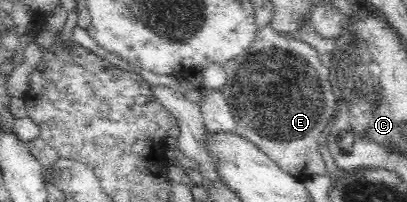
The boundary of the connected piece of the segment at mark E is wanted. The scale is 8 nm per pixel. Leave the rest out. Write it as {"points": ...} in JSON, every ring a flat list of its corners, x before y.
{"points":[[266,26,258,30,254,44,240,58,224,66,227,82,222,94,236,121,236,133,252,141,283,172,302,180,327,172,318,151,318,138,322,130,327,130,328,120,332,118,337,102,331,87,330,69,322,65,319,57,317,51,307,43,279,36,271,26]]}

